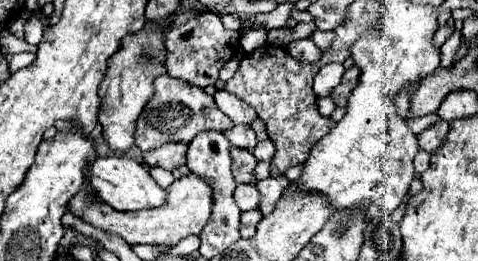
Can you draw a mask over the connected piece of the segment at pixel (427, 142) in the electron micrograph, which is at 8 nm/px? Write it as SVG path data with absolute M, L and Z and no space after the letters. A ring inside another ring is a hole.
M440 120L440 122L432 124L430 128L426 128L422 134L418 134L418 142L420 142L422 150L436 152L444 144L448 130L450 130L450 124L444 122L444 120Z

